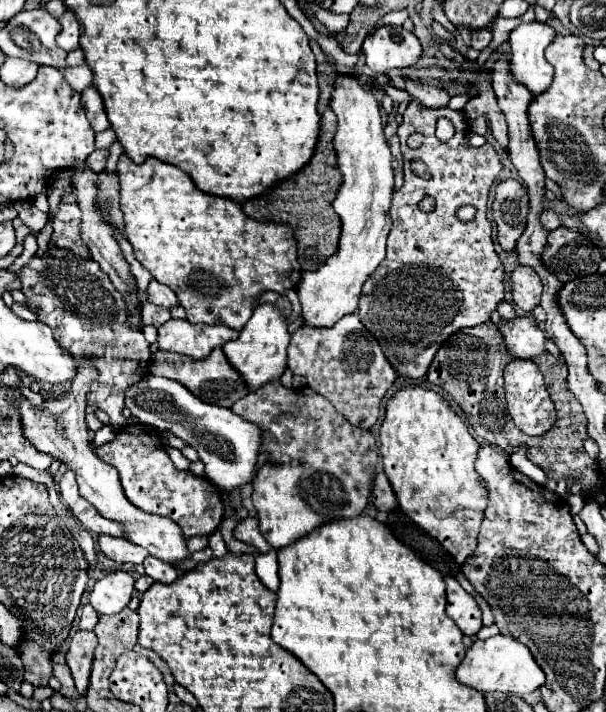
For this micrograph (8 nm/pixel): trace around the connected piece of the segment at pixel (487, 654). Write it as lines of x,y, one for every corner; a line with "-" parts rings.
497,634
487,640
475,640
471,644
471,648
467,650
463,662
455,670
457,670
455,678
461,684
471,686
483,694
505,692
505,694
523,696
545,684
545,674
543,674
541,666
533,660
529,648
503,634

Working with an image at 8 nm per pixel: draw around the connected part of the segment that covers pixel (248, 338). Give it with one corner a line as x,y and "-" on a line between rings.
259,304
253,310
249,322
241,328
239,338
227,342
223,346
223,352
227,354
227,360
243,374
245,382
249,382
249,388
257,390
261,384
279,378
287,368
287,344
289,330
283,312
273,304

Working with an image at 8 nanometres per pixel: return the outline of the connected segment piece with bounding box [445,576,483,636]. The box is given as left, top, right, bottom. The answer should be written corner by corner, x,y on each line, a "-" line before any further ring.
447,576
445,582
447,582
447,616
461,628
463,634
475,636
483,626
477,602
461,588
461,584
453,576

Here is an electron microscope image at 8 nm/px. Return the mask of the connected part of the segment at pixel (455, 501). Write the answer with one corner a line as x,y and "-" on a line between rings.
419,384
403,386
387,402
385,420
379,428
379,440
381,440
383,468
397,494
401,510
427,534
437,538
439,544
459,564
463,564
465,558
471,556
473,550
477,548
477,536
479,536
483,514
489,502
489,490
485,480
481,480
475,470
479,444
469,434
461,416
451,408
451,404
441,394

